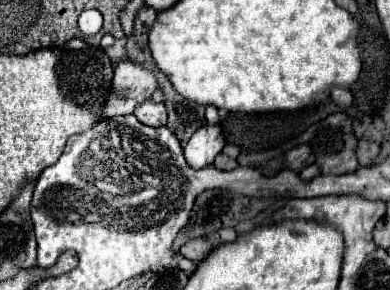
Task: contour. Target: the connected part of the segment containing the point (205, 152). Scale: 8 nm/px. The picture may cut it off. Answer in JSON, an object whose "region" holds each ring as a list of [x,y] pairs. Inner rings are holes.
{"region":[[[204,124],[192,134],[188,144],[184,146],[186,162],[192,168],[204,168],[214,162],[214,158],[222,152],[224,144],[226,140],[222,136],[220,124]]]}

